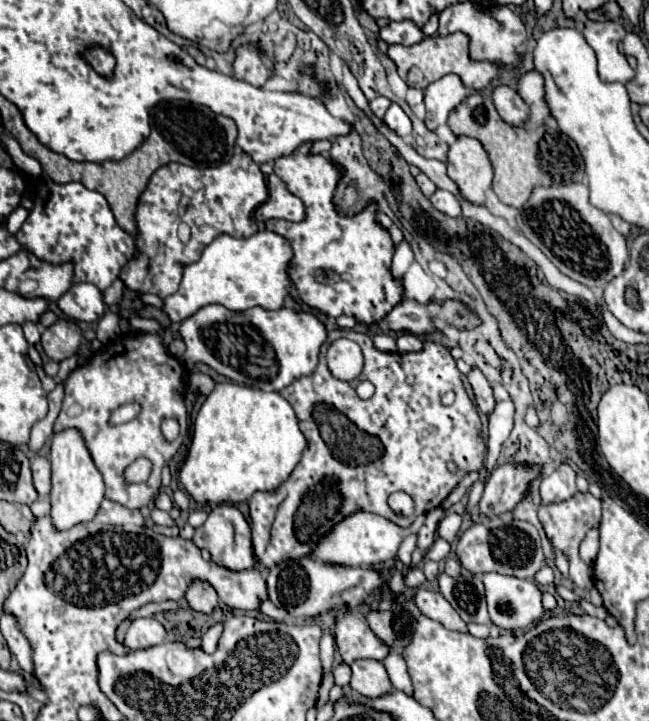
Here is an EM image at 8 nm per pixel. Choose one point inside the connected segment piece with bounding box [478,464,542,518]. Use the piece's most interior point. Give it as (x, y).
(507, 484)

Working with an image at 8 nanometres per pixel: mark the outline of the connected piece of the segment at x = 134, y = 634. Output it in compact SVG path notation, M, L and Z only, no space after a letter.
M138 618L130 624L124 646L130 650L140 650L140 648L150 648L156 644L162 644L166 638L166 630L160 622L154 618Z

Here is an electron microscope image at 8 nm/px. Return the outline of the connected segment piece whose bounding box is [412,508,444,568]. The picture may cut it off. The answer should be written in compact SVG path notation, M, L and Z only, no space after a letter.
M436 508L436 510L426 514L426 522L422 524L422 528L418 532L418 548L412 554L412 566L414 568L420 564L422 554L434 544L434 538L436 538L436 532L438 532L438 524L440 524L442 518L444 518L444 510L442 508Z

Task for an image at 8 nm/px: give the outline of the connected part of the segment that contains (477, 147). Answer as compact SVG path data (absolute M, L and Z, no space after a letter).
M458 136L456 142L448 150L448 176L458 184L464 198L476 204L484 204L486 190L492 186L492 164L488 160L488 154L484 152L482 144L476 138L470 136Z

